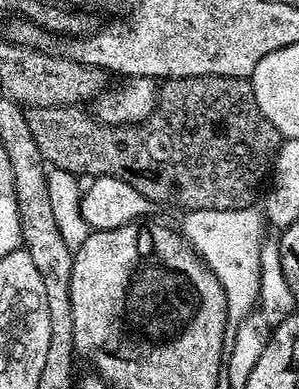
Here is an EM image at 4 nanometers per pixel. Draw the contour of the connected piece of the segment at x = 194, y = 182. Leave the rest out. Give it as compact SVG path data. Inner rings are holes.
M212 74L162 81L154 109L147 118L129 125L102 125L92 113L84 114L81 110L84 109L80 105L75 105L31 106L24 111L26 127L30 129L42 159L49 166L51 164L57 170L66 170L69 174L65 174L69 176L89 174L90 179L118 177L131 184L135 191L142 193L152 204L170 202L173 206L182 206L181 210L185 212L252 207L270 177L283 141L280 132L260 111L252 84L247 78Z

